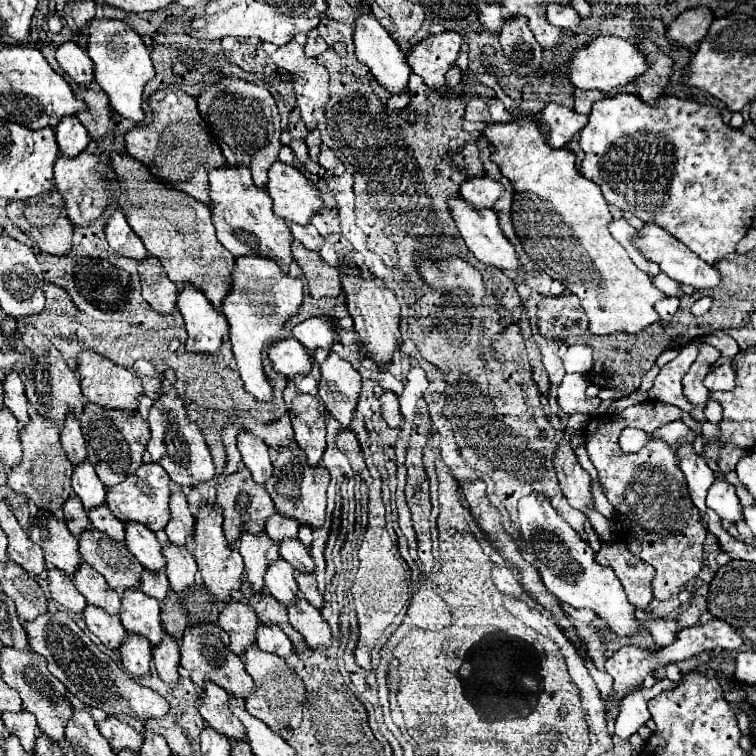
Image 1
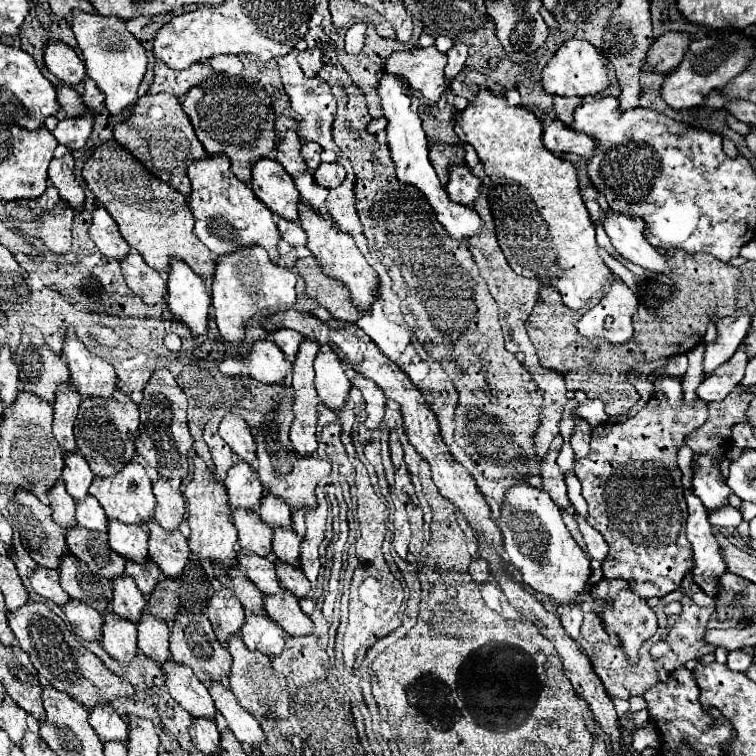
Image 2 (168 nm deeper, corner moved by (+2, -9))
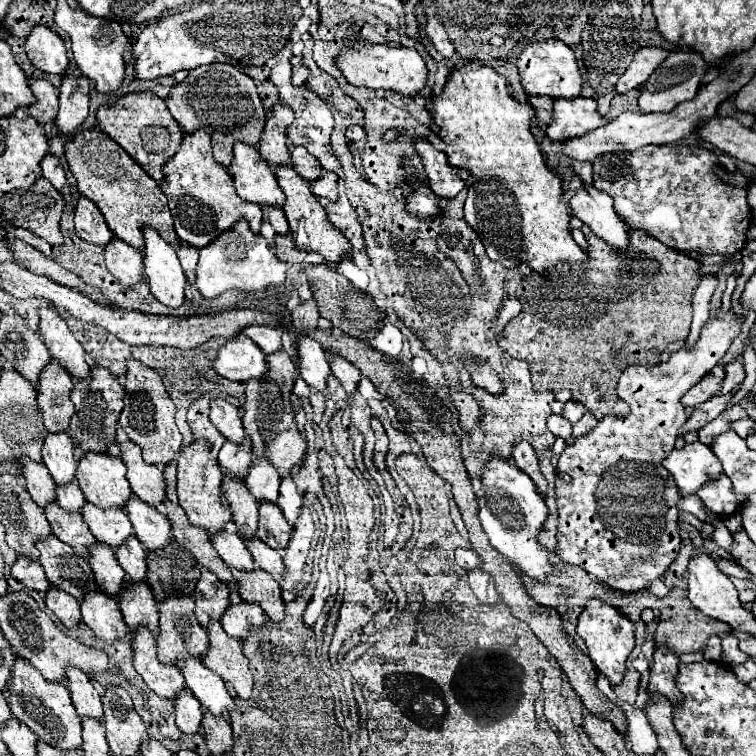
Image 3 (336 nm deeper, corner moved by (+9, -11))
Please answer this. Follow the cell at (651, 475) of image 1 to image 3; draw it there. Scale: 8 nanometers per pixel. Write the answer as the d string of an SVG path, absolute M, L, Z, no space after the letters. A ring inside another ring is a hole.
M733 313L711 317L693 349L675 351L667 363L657 363L651 367L631 365L623 371L617 391L621 399L631 405L629 417L603 417L587 435L577 437L571 445L567 445L557 463L557 471L569 473L573 479L569 485L563 485L563 481L557 477L555 491L559 505L559 543L555 551L563 561L583 567L587 573L593 573L599 583L625 593L645 591L653 581L663 577L679 553L681 535L677 525L679 491L661 461L673 451L675 437L689 419L685 407L681 407L681 397L721 361L731 341L739 333L741 325L735 325Z

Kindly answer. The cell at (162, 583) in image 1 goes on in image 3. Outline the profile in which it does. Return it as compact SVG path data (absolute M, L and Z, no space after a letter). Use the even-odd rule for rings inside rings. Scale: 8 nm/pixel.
M131 535L121 547L115 549L115 553L117 553L119 565L129 575L129 579L141 583L147 573L147 553L145 553L143 545L139 543L139 539L135 535Z

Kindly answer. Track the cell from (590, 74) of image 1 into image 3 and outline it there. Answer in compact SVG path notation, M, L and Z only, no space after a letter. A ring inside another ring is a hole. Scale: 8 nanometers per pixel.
M547 39L527 45L517 59L517 67L521 73L521 85L529 95L549 95L553 99L575 99L581 95L583 77L577 65L577 57L573 49L561 39Z

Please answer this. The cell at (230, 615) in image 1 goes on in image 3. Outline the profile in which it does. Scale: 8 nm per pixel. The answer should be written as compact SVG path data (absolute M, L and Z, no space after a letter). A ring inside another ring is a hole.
M205 571L195 587L195 615L201 627L207 629L209 621L221 619L221 613L229 609L229 587L221 583L213 573Z

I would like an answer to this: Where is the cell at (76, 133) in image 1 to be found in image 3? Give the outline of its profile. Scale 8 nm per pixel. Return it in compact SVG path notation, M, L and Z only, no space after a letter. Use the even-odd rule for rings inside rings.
M67 77L59 89L59 113L55 117L55 125L63 137L71 137L77 127L85 121L89 113L89 91L91 83L87 77Z

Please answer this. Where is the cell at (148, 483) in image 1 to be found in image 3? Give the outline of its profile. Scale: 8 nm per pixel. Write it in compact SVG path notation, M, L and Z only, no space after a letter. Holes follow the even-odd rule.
M83 455L77 467L77 481L85 499L101 509L125 509L125 503L133 497L125 475L125 463L113 455Z

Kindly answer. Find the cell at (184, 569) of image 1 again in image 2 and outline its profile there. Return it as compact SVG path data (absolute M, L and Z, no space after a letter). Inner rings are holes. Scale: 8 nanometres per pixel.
M148 521L148 555L168 577L178 577L188 563L186 537L176 531L162 529L156 521Z

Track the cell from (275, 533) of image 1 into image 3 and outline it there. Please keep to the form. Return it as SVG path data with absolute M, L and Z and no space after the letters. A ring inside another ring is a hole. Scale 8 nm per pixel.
M255 459L249 469L249 475L245 477L245 485L249 487L249 491L257 499L257 503L261 503L261 501L277 503L279 483L281 483L281 479L279 479L275 467L267 459Z

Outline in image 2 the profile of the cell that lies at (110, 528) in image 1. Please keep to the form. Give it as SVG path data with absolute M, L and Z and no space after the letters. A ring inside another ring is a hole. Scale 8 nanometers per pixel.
M92 495L82 501L76 501L76 521L78 525L92 531L108 531L106 513L104 509L100 509L100 503Z

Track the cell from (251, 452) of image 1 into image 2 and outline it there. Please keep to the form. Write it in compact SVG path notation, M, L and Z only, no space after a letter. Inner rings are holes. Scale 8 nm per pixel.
M226 413L226 417L220 423L220 437L232 447L232 451L242 459L254 465L256 461L256 443L250 427L240 415Z

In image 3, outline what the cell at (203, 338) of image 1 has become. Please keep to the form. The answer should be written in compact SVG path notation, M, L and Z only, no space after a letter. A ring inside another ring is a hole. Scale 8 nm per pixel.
M145 227L145 275L149 279L151 293L157 301L171 309L179 309L185 301L187 277L181 269L177 253L165 243L159 233Z

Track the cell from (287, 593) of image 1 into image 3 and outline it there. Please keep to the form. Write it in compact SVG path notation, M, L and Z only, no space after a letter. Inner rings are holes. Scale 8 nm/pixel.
M215 533L211 535L211 543L215 547L215 551L219 553L219 557L233 569L249 573L255 571L255 563L253 557L249 555L243 539L235 533Z

